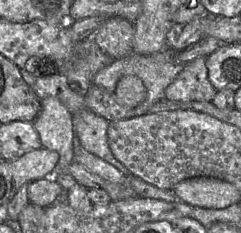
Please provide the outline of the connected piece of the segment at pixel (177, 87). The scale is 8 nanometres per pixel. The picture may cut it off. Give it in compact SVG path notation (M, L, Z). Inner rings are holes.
M197 57L184 68L165 89L165 98L171 101L210 102L216 94L208 79L206 57Z

